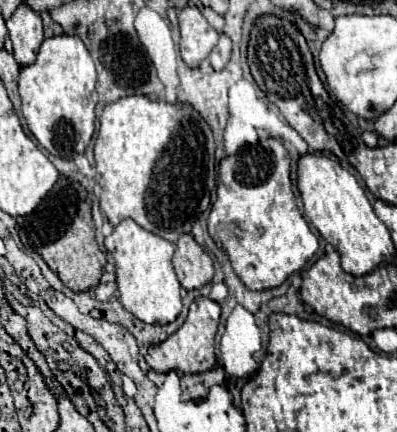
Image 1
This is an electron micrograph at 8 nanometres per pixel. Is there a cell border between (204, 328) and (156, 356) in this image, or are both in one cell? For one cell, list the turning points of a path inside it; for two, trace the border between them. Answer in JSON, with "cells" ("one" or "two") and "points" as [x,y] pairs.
{"cells":"one","points":[[201,336],[169,361]]}

